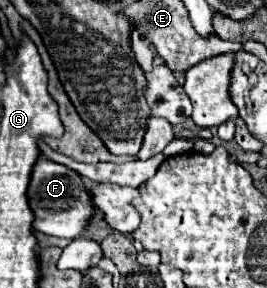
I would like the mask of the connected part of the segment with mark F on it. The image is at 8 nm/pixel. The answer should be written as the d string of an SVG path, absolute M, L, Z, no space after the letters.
M41 156L33 166L31 182L27 188L29 206L35 216L33 230L57 238L77 238L93 214L93 204L89 204L89 192L85 192L85 184L85 178L81 178L77 172Z

